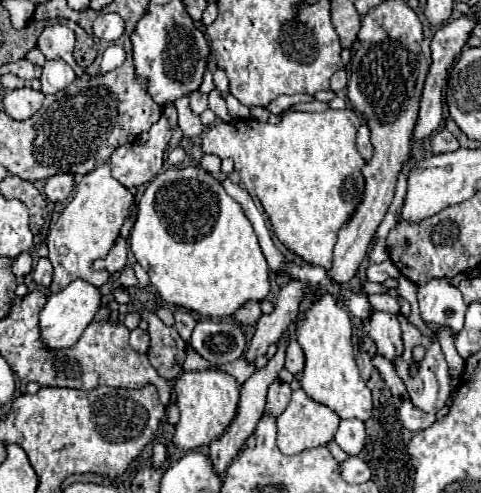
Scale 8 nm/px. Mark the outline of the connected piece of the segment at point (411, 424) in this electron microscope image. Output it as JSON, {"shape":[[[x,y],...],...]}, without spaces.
{"shape":[[[449,396],[445,406],[437,412],[437,414],[427,414],[423,410],[419,410],[411,400],[403,400],[401,408],[399,408],[399,416],[401,416],[401,422],[407,430],[411,432],[419,432],[419,430],[425,430],[429,428],[437,418],[443,418],[449,412],[449,406],[453,403],[453,398]]]}

